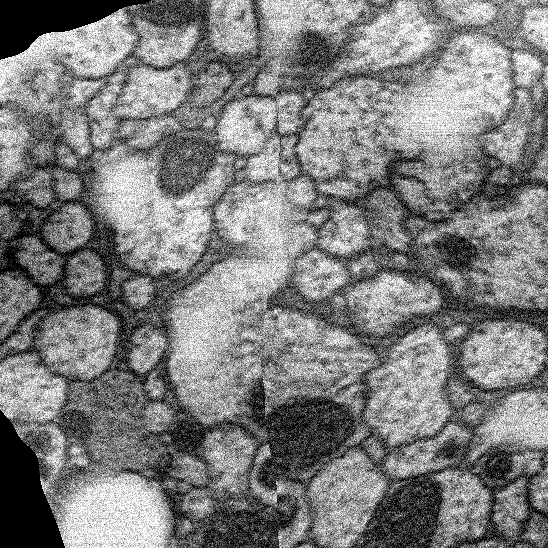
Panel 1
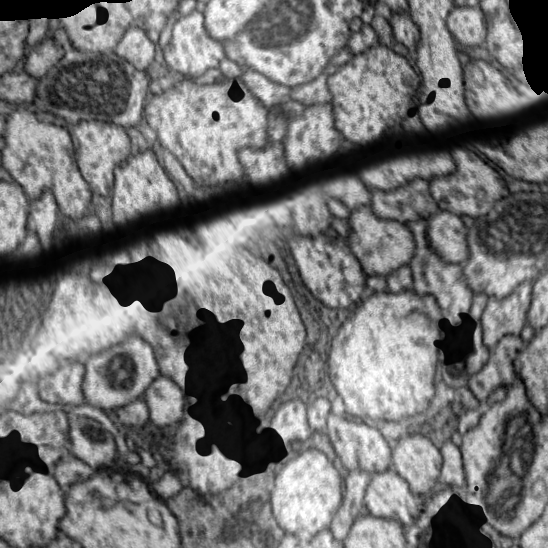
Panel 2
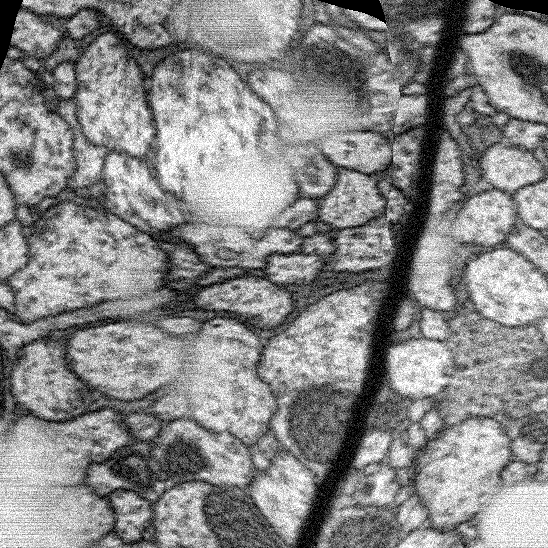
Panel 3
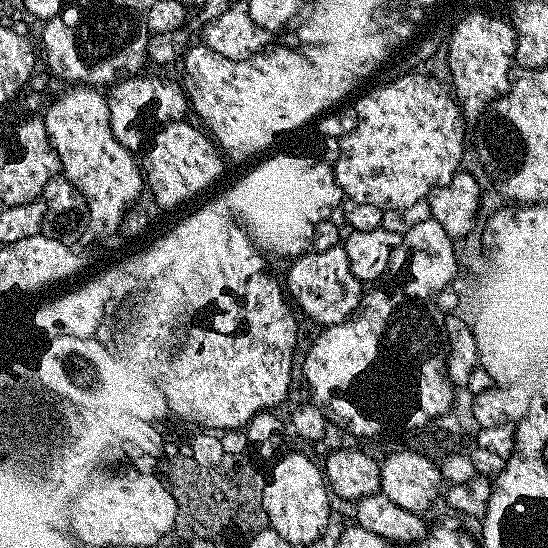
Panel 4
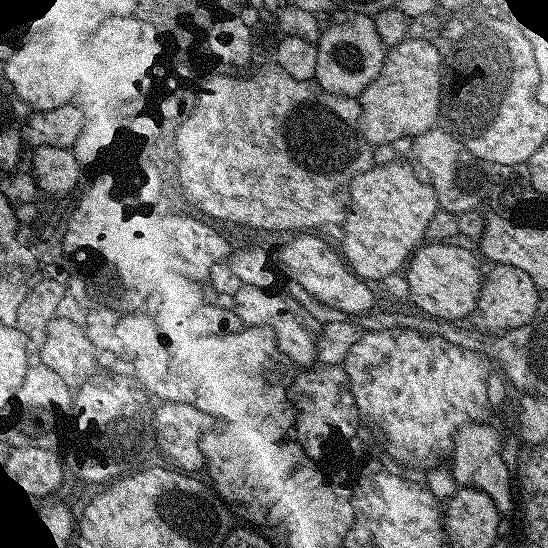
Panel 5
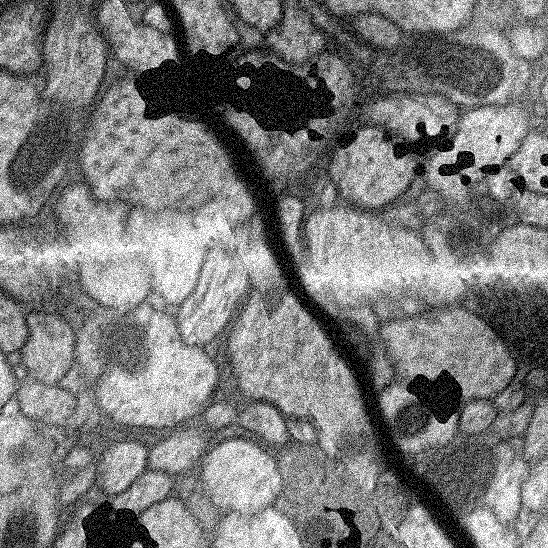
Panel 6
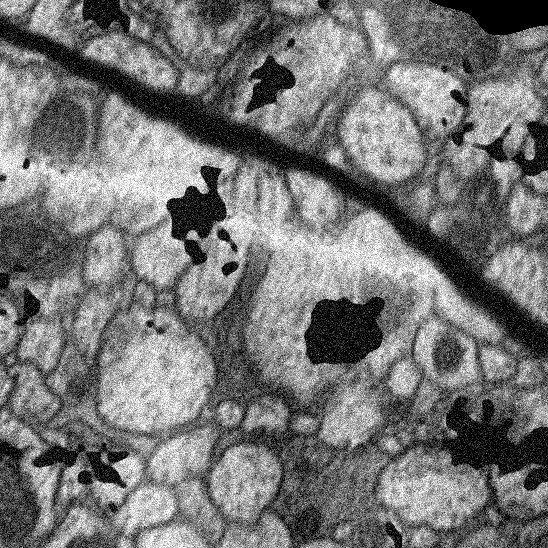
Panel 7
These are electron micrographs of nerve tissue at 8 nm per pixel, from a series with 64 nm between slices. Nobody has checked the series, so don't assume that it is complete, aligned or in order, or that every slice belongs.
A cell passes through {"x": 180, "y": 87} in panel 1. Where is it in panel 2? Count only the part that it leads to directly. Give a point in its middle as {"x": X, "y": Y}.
{"x": 504, "y": 316}

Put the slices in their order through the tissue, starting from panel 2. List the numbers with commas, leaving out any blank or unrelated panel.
2, 7, 3, 5, 6, 4, 1

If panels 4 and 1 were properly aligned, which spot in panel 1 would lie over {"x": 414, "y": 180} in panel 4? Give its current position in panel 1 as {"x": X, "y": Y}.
{"x": 318, "y": 136}

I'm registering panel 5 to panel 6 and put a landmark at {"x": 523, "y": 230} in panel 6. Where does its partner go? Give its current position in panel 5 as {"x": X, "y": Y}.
{"x": 526, "y": 154}

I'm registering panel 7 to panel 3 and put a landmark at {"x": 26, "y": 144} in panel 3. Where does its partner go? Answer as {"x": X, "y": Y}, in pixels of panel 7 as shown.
{"x": 203, "y": 6}

